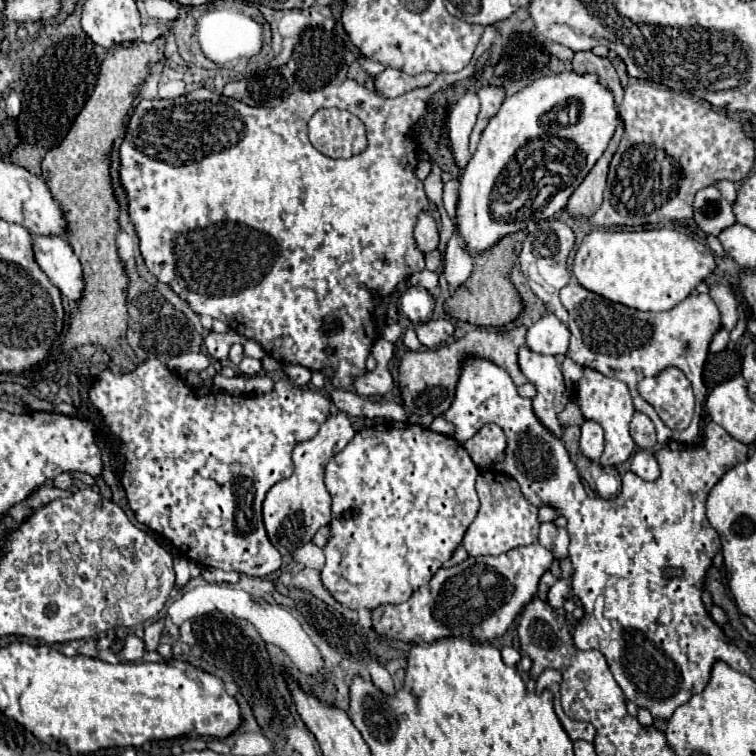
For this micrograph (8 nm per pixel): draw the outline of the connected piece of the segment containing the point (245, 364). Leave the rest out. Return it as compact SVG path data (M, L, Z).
M244 357L238 365L238 369L244 375L258 375L262 371L262 361L260 359L252 359L252 357Z

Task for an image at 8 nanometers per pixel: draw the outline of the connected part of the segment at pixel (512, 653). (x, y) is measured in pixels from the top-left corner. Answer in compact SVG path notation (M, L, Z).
M507 646L502 648L501 655L503 661L506 663L506 665L509 666L515 666L522 658L522 654L520 653L520 650L513 646Z

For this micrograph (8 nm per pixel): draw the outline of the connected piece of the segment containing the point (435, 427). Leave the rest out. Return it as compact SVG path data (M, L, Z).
M440 415L440 417L436 417L436 419L432 421L430 429L432 429L432 431L436 431L436 433L444 433L444 435L452 435L452 433L454 433L452 423L448 423L442 415Z

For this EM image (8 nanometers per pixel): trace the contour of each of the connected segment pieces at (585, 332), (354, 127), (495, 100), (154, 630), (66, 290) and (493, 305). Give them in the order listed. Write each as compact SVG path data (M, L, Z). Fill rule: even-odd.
M574 281L560 291L560 299L570 313L568 327L570 327L572 339L570 339L570 349L566 357L570 357L580 367L590 367L590 369L600 371L606 377L624 381L632 389L634 407L654 421L656 437L660 445L668 443L668 439L678 439L686 443L694 441L700 433L698 423L700 423L700 413L702 413L702 405L706 399L706 385L702 379L702 371L704 371L704 363L708 357L708 343L712 335L722 327L720 311L714 299L708 293L706 295L692 293L670 311L644 313L644 311L636 311L620 303L612 303L596 293L590 293ZM668 367L684 369L684 375L692 383L692 389L696 395L696 415L686 431L668 429L660 421L654 407L648 405L644 399L640 399L636 393L636 383L642 377L658 375L660 371Z
M320 109L308 121L310 143L330 159L350 159L366 149L364 123L342 109Z
M486 85L486 87L480 87L478 89L478 97L480 97L480 103L482 103L482 109L480 109L480 115L478 115L478 121L474 125L474 131L470 135L470 151L474 153L476 151L476 145L478 145L478 139L484 131L484 127L488 125L490 117L494 117L502 105L502 101L506 99L506 89L504 87L494 87L494 85Z
M156 621L156 623L152 623L152 625L148 625L148 627L144 629L144 643L146 643L146 651L156 651L156 649L158 649L160 631L162 631L162 621Z
M32 235L32 251L40 269L70 301L78 301L82 293L80 261L62 235Z
M518 231L516 235L506 235L504 239L500 239L500 243L496 243L496 247L490 247L488 251L482 251L480 255L474 257L474 269L470 279L462 283L444 303L448 317L468 321L480 327L502 327L518 317L522 303L510 281L510 269L518 259L518 253L512 245L522 245L524 237L526 231Z

